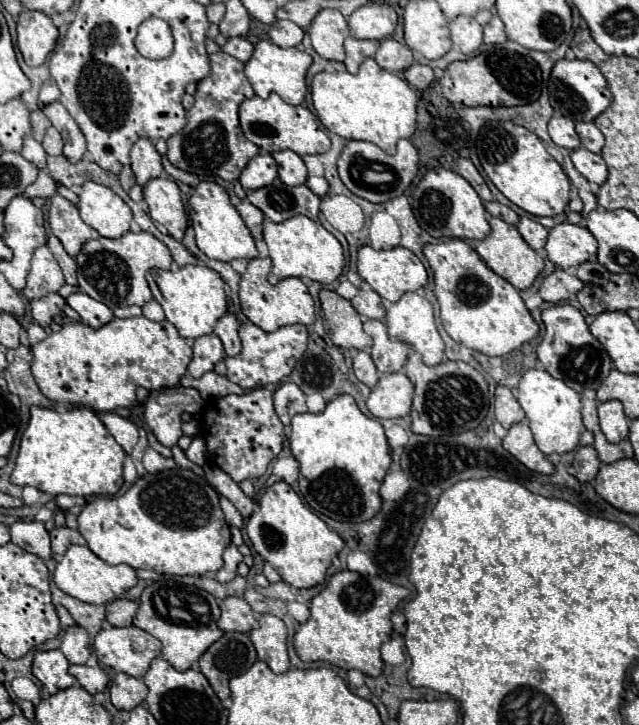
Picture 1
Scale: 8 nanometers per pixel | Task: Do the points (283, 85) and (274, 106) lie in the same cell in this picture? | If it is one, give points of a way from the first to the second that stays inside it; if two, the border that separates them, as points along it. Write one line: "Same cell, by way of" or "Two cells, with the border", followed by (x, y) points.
Two cells, with the border (256, 96), (261, 97), (262, 99), (267, 99), (274, 92), (277, 93), (286, 103), (288, 103), (288, 105), (298, 106), (301, 104), (305, 104)

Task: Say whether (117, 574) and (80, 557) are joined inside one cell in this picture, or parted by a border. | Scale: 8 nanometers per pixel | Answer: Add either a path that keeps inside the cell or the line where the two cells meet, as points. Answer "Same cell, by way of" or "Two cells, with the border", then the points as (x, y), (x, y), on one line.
Same cell, by way of (104, 571), (84, 568)

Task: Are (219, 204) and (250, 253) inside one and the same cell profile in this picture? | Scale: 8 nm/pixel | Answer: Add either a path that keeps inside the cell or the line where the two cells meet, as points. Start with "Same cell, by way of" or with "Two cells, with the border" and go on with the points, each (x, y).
Same cell, by way of (219, 225), (240, 247)

